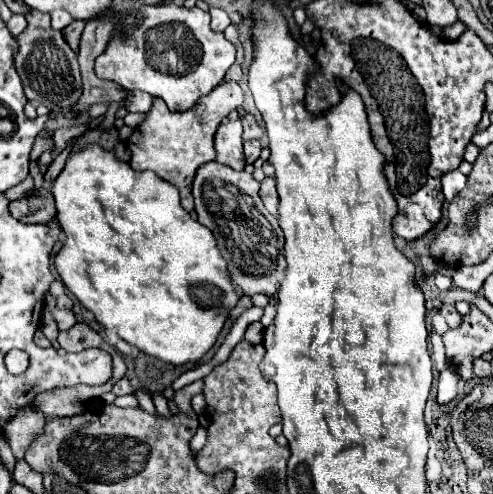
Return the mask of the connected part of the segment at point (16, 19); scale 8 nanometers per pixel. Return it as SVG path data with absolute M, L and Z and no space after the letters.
M14 14L14 16L6 22L6 26L8 26L8 30L10 30L14 36L18 36L18 34L26 28L26 18L24 18L22 14Z

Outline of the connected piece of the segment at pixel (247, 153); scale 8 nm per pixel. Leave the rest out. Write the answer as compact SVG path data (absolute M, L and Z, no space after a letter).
M250 140L250 142L244 142L244 160L246 164L252 164L258 156L260 156L260 142L258 140Z

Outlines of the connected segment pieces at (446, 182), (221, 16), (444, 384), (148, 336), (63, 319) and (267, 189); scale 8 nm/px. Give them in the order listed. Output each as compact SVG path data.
M452 170L442 178L442 192L446 196L446 202L452 202L452 198L466 186L466 176L460 170Z
M210 8L210 16L212 16L212 28L216 28L218 32L224 32L224 28L230 24L228 14L220 8Z
M446 364L446 366L440 370L440 374L438 374L438 402L440 402L440 404L446 404L446 402L454 400L456 394L458 394L460 382L462 382L460 374L458 374L452 366Z
M94 144L92 148L86 148L82 152L76 152L68 158L64 170L60 172L60 176L54 180L52 186L52 194L56 198L56 210L58 210L58 220L62 224L62 230L66 232L66 244L62 246L62 250L56 256L56 270L62 278L62 282L66 284L66 288L80 300L80 304L88 310L94 312L96 322L100 322L100 326L116 330L120 334L122 340L126 340L130 346L136 346L138 350L146 352L148 356L160 358L162 362L180 366L186 362L198 362L216 342L224 322L230 316L230 310L236 306L238 302L238 294L234 290L228 266L216 246L214 234L202 226L198 220L194 220L182 206L180 206L180 196L176 192L176 188L172 188L172 184L168 184L166 180L160 180L160 176L156 176L154 172L146 170L140 172L140 178L136 174L136 170L130 168L130 164L120 162L112 152L102 150L98 144Z
M58 310L56 314L52 314L56 324L58 324L58 330L70 330L74 324L76 324L76 318L70 310Z
M264 178L260 184L260 198L270 214L278 214L278 192L276 192L276 180Z

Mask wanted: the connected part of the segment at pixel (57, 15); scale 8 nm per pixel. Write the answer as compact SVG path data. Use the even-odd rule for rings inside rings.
M64 10L60 12L52 12L50 13L51 16L51 26L54 30L62 30L70 24L73 19L70 14Z

